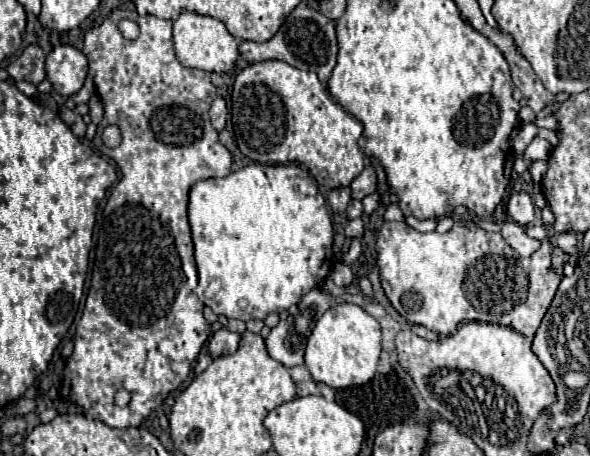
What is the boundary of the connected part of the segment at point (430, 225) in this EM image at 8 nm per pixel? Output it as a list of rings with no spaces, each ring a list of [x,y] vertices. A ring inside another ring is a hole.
[[[407,217],[407,225],[417,229],[417,231],[435,231],[437,227],[437,221],[435,219],[427,219],[427,221],[419,221],[415,217]]]

